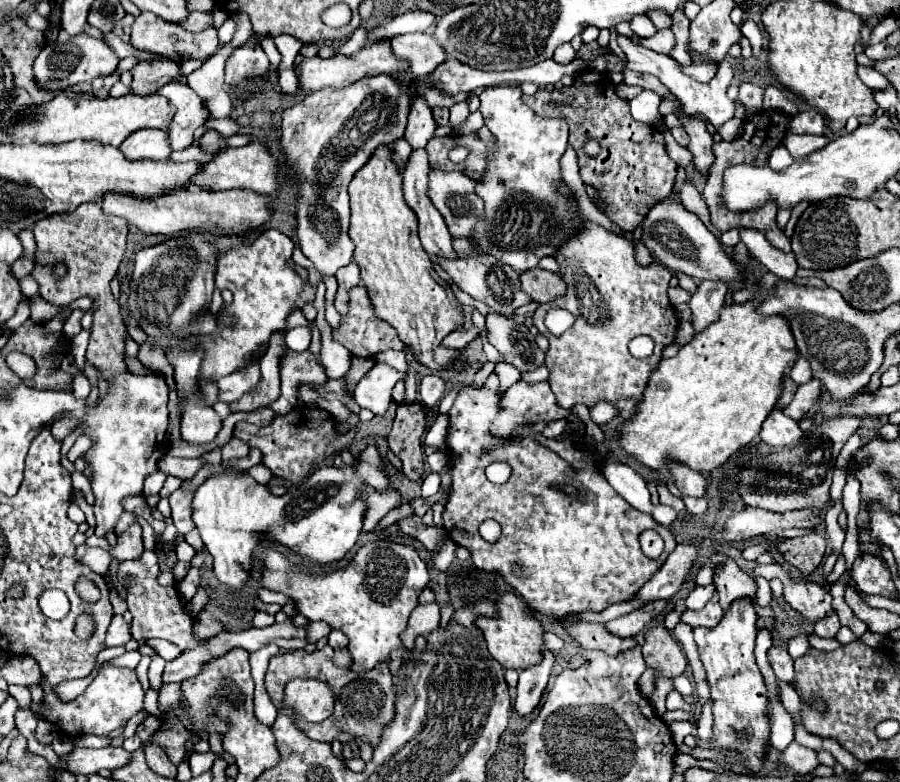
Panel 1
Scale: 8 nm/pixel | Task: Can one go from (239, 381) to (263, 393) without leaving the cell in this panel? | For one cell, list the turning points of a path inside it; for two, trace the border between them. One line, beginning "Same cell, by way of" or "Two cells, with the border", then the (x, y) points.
Two cells, with the border (229, 403), (235, 399), (238, 400), (240, 396), (255, 388), (255, 385), (258, 385), (259, 359)

